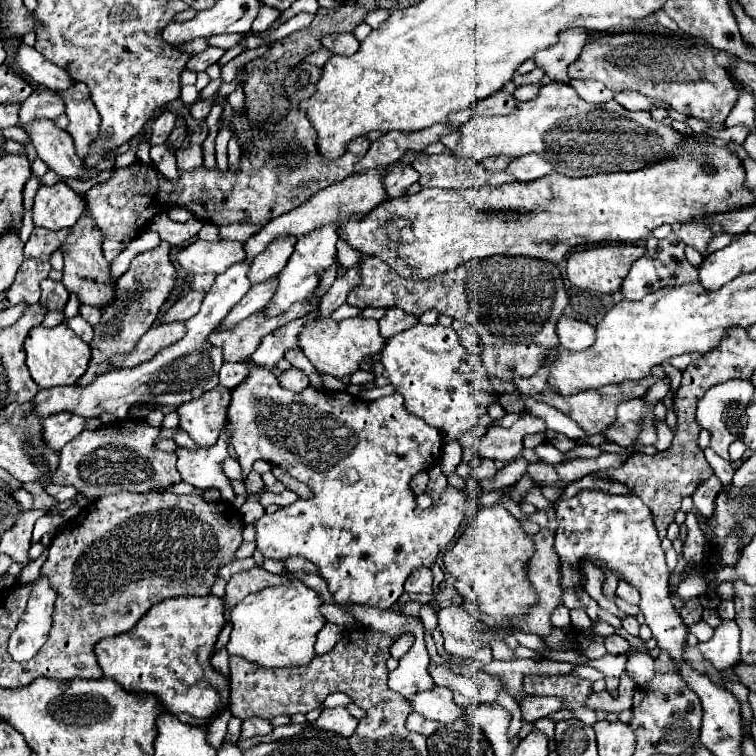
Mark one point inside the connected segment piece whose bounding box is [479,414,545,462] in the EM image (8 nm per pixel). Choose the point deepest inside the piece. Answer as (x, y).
(505, 444)

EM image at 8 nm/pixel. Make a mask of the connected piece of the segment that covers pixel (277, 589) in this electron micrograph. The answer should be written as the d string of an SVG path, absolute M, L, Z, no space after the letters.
M303 582L271 586L249 594L231 608L229 622L233 624L231 640L225 646L231 656L241 656L263 668L295 668L307 666L315 658L315 636L325 620L319 614L321 600Z

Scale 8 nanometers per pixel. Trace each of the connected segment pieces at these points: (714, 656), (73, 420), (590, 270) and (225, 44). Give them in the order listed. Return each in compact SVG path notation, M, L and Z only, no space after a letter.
M723 620L713 634L711 640L699 642L697 648L717 670L725 670L735 666L739 658L739 628L735 620Z
M59 412L57 416L47 416L43 420L43 434L45 446L59 452L69 440L73 440L79 432L85 430L85 418L73 416L67 412Z
M607 244L607 246L595 246L589 250L581 250L569 256L567 260L567 278L573 286L595 290L603 294L613 294L621 288L623 278L627 276L631 264L645 254L645 246L637 244Z
M223 34L223 36L211 36L207 40L209 46L215 46L215 48L223 48L223 50L229 50L231 46L235 46L243 36L239 34Z

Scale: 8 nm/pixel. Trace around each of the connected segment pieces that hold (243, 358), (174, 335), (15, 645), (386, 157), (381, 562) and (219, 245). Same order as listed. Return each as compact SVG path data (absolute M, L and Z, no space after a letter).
M293 304L289 312L283 312L281 316L273 316L269 320L265 320L265 316L257 312L257 316L249 316L249 320L243 320L241 324L237 324L233 332L213 332L207 338L207 342L223 350L225 362L247 362L249 356L257 350L263 336L271 334L279 326L295 318L301 318L305 314L309 314L309 308L305 308L305 304Z
M173 322L173 324L163 324L163 326L153 326L149 332L145 332L145 336L141 336L141 340L137 342L137 348L133 352L129 352L129 356L117 356L117 360L113 360L115 368L131 368L137 366L149 358L153 358L159 350L167 348L169 344L175 344L179 338L185 336L185 322Z
M47 580L33 582L31 598L21 615L17 628L9 638L9 654L15 660L29 660L45 644L51 628L55 592L49 588Z
M437 124L427 130L419 130L419 132L387 132L371 144L371 148L365 154L365 158L361 160L361 164L357 164L355 174L365 168L389 166L389 164L397 162L399 156L403 156L407 152L407 148L427 148L429 144L439 142L439 138L451 134L453 130L461 130L461 126L453 128L449 124Z
M247 364L247 368L247 378L231 390L227 424L221 430L219 440L209 448L199 446L195 450L175 450L179 458L177 470L181 472L183 482L197 488L219 488L222 500L241 508L245 496L235 494L221 468L225 458L229 457L227 448L231 444L239 456L243 476L247 476L255 460L265 460L273 466L285 468L287 474L305 482L313 490L313 498L299 498L273 514L265 514L255 524L257 548L271 560L285 560L289 556L303 556L311 560L319 568L321 578L327 580L337 604L357 602L375 608L389 608L403 594L403 584L411 572L417 568L431 568L437 556L447 548L469 506L472 505L469 520L474 520L477 513L476 498L467 497L465 492L463 498L455 498L455 502L439 502L427 510L421 510L415 504L409 480L413 474L429 468L441 458L441 432L437 432L437 428L429 428L429 424L417 420L417 416L409 416L401 404L401 396L397 394L363 402L347 392L329 392L325 388L315 390L307 386L301 392L293 392L279 384L273 370L257 364Z
M195 240L177 252L177 262L191 274L223 274L229 266L243 260L243 252L241 242Z

